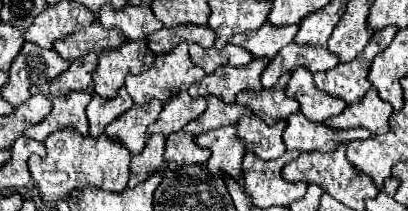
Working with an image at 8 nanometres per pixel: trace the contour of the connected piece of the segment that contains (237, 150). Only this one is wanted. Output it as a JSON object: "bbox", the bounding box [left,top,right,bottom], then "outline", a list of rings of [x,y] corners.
{"bbox":[196,126,246,184],"outline":[[[236,126],[218,128],[214,132],[204,132],[196,138],[200,148],[208,148],[212,152],[206,168],[216,178],[234,178],[242,184],[242,158],[246,154],[246,148],[236,136]]]}

